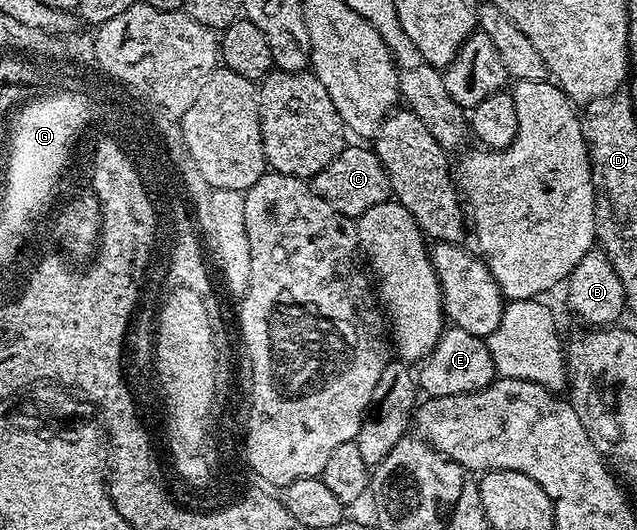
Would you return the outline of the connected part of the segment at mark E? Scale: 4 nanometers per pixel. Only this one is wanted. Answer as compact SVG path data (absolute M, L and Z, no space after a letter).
M453 327L443 328L436 347L421 362L420 368L422 370L417 370L416 373L416 385L426 397L447 397L448 395L460 395L461 393L480 391L496 380L493 359L489 353L487 342L476 335L468 335L468 331Z

